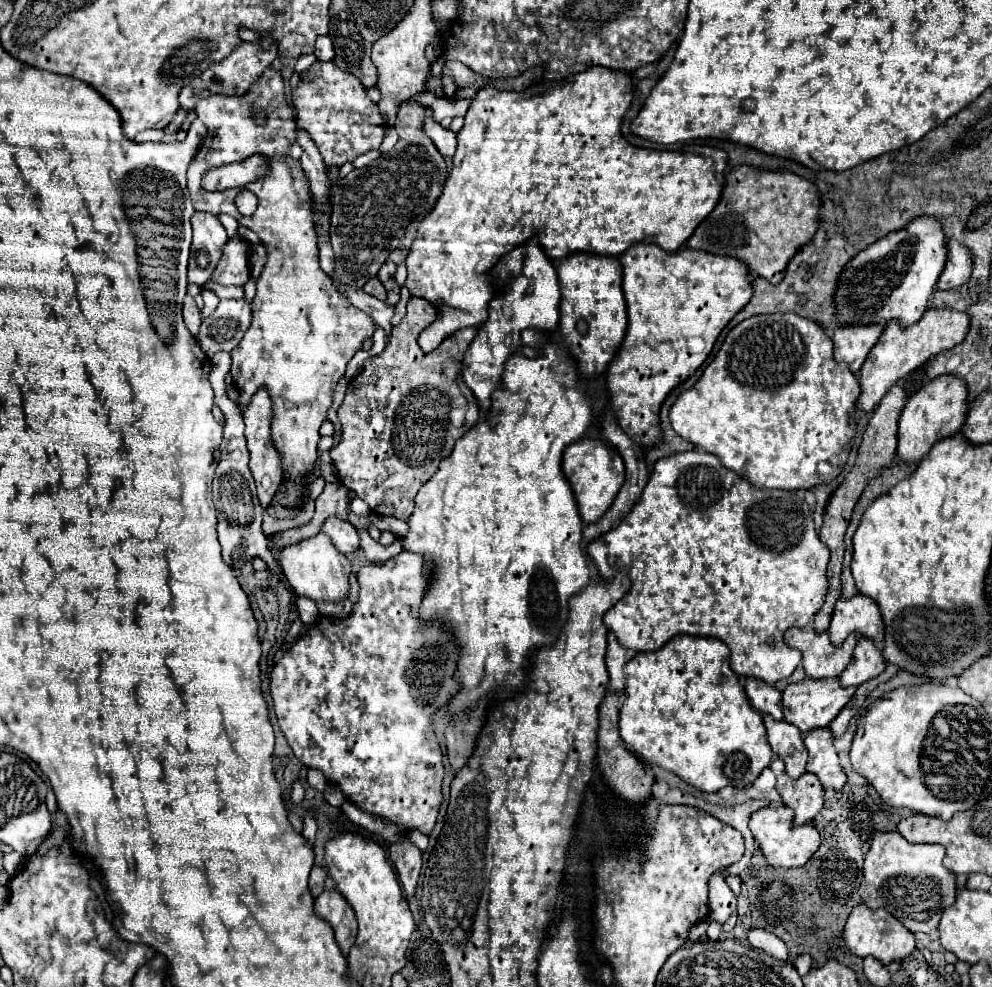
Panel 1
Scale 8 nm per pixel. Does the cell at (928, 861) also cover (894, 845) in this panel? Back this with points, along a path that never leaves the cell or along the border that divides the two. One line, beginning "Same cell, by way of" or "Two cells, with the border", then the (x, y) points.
Same cell, by way of (911, 851)

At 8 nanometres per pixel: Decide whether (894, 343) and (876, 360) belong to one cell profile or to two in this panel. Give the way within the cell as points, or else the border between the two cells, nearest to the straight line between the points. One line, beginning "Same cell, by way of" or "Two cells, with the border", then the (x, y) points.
Same cell, by way of (887, 354)

